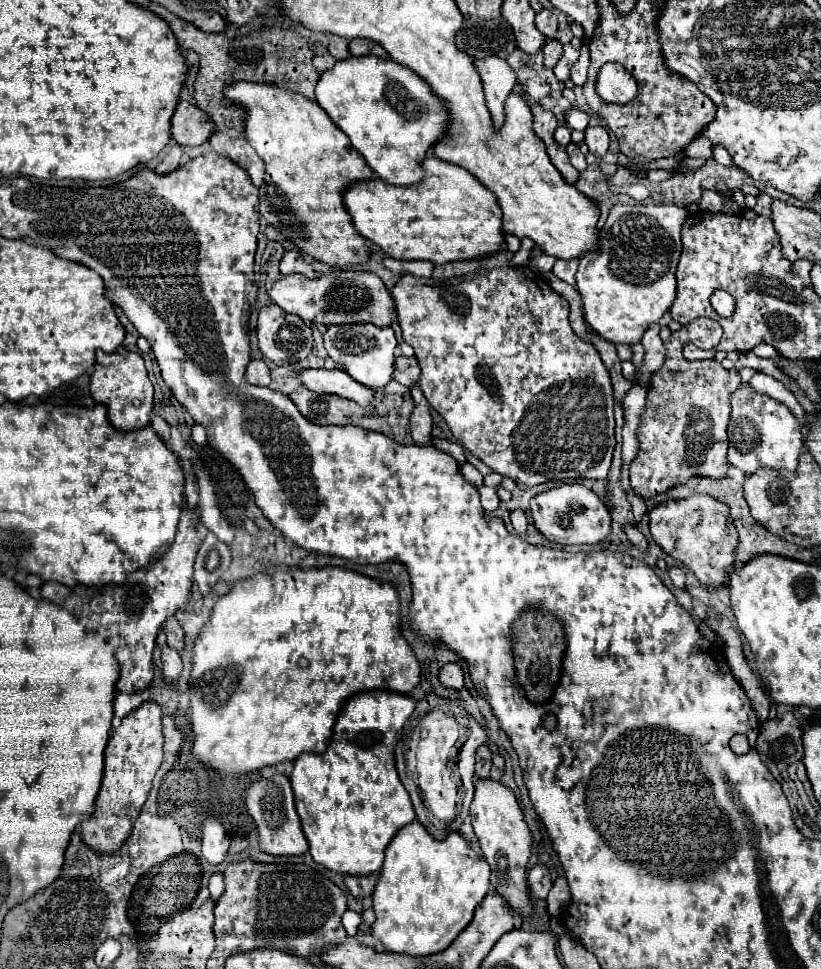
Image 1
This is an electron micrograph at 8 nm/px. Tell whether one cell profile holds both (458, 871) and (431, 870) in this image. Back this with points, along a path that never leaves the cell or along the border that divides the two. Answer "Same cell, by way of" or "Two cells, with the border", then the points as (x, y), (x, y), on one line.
Same cell, by way of (444, 865)

